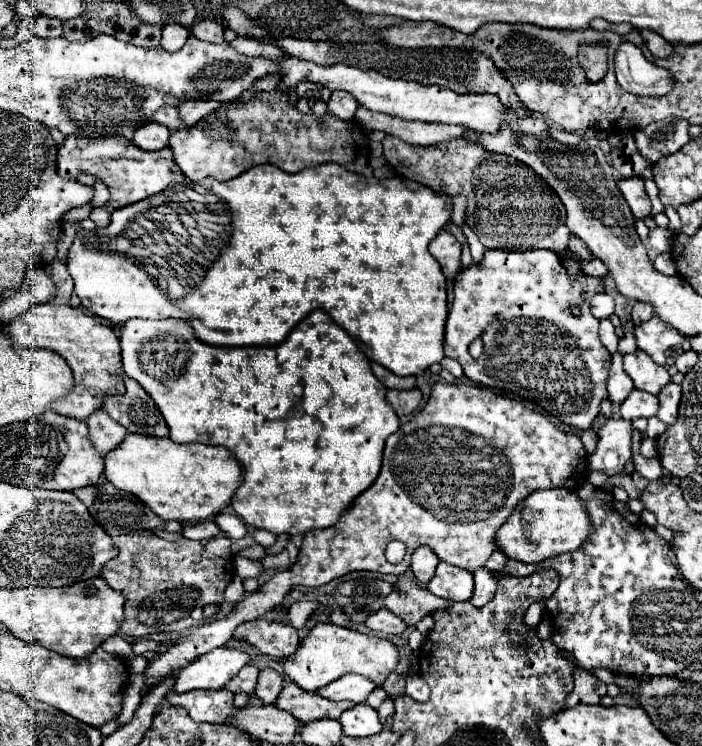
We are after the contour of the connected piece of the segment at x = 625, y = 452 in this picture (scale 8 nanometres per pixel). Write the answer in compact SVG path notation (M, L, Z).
M607 419L599 431L599 445L595 449L593 455L587 457L587 470L588 471L603 471L607 475L615 475L621 473L625 469L625 465L631 461L631 423L623 421L623 419Z

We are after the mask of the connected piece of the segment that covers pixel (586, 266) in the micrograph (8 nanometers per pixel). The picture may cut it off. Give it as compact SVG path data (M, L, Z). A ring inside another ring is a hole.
M591 255L591 263L589 263L589 259L583 259L581 271L587 273L587 275L593 275L593 277L605 277L607 275L607 265L599 257Z

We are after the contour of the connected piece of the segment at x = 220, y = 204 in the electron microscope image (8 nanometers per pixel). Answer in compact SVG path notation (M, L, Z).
M337 163L307 167L293 175L283 173L275 165L257 165L229 181L217 181L215 177L207 177L203 181L183 181L165 189L159 195L117 209L111 219L111 225L119 225L119 229L111 229L115 237L103 237L103 233L95 233L95 229L79 231L67 255L67 267L75 281L75 293L81 299L81 305L89 313L105 317L115 325L123 325L127 319L133 317L141 317L141 319L185 317L191 321L195 329L195 337L199 337L203 343L209 345L221 345L221 347L277 345L287 339L291 329L303 317L307 317L311 309L325 309L333 317L333 321L339 321L339 325L343 325L343 329L351 333L353 341L369 347L369 351L365 353L371 361L377 361L379 365L391 369L391 373L399 377L407 377L407 375L423 373L433 363L441 363L441 359L445 357L443 329L447 319L447 291L445 291L447 283L445 283L445 275L441 273L441 265L429 253L427 247L433 241L433 237L449 223L451 211L453 211L453 203L447 193L433 191L427 185L403 177L365 181L365 177L349 173L347 169L343 169L343 165Z

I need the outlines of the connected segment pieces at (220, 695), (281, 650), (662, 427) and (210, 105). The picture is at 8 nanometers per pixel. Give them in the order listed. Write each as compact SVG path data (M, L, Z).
M227 689L217 691L185 691L169 693L167 701L187 709L195 721L207 723L227 723L227 717L233 709L233 693Z
M249 621L235 629L237 639L245 639L251 645L259 647L261 653L273 657L289 657L299 647L299 633L289 623L277 621Z
M656 416L648 419L646 435L652 439L657 439L666 430L667 425L660 421Z
M187 101L179 107L179 113L181 113L183 121L187 121L187 125L195 125L205 115L217 111L223 105L231 105L231 101L225 101L225 103L219 103L219 101Z

